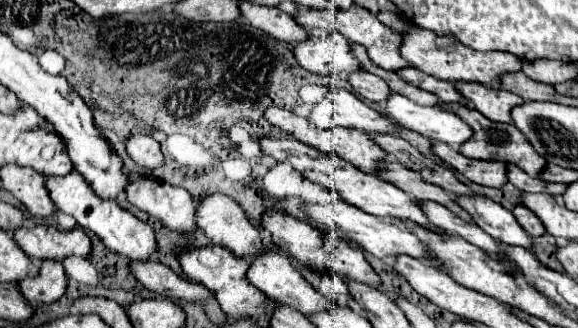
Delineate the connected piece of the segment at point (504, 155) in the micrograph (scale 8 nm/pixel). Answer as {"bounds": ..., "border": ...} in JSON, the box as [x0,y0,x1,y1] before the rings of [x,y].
{"bounds":[440,104,546,176],"border":[[[440,104],[440,106],[454,108],[454,112],[458,112],[460,118],[464,118],[464,122],[468,122],[472,126],[472,130],[474,130],[472,138],[460,146],[460,152],[464,156],[476,158],[476,160],[498,160],[498,162],[506,162],[506,164],[516,164],[524,172],[528,172],[530,176],[538,176],[546,168],[546,160],[530,146],[530,142],[526,142],[524,134],[520,134],[520,130],[514,124],[492,122],[492,120],[484,118],[478,110],[470,110],[466,106],[462,106],[462,104]]]}

